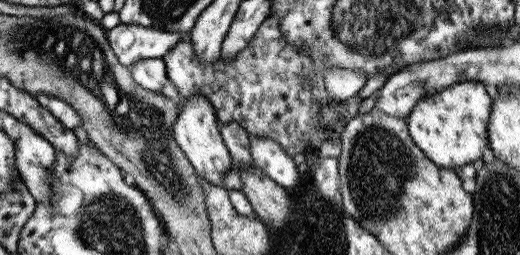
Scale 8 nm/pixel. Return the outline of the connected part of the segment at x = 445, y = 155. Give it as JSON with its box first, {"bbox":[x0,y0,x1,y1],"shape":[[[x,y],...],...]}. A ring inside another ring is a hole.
{"bbox":[406,80,492,169],"shape":[[[477,80],[459,82],[422,97],[406,119],[411,139],[437,166],[457,169],[476,163],[490,152],[487,134],[492,103],[485,84]]]}

